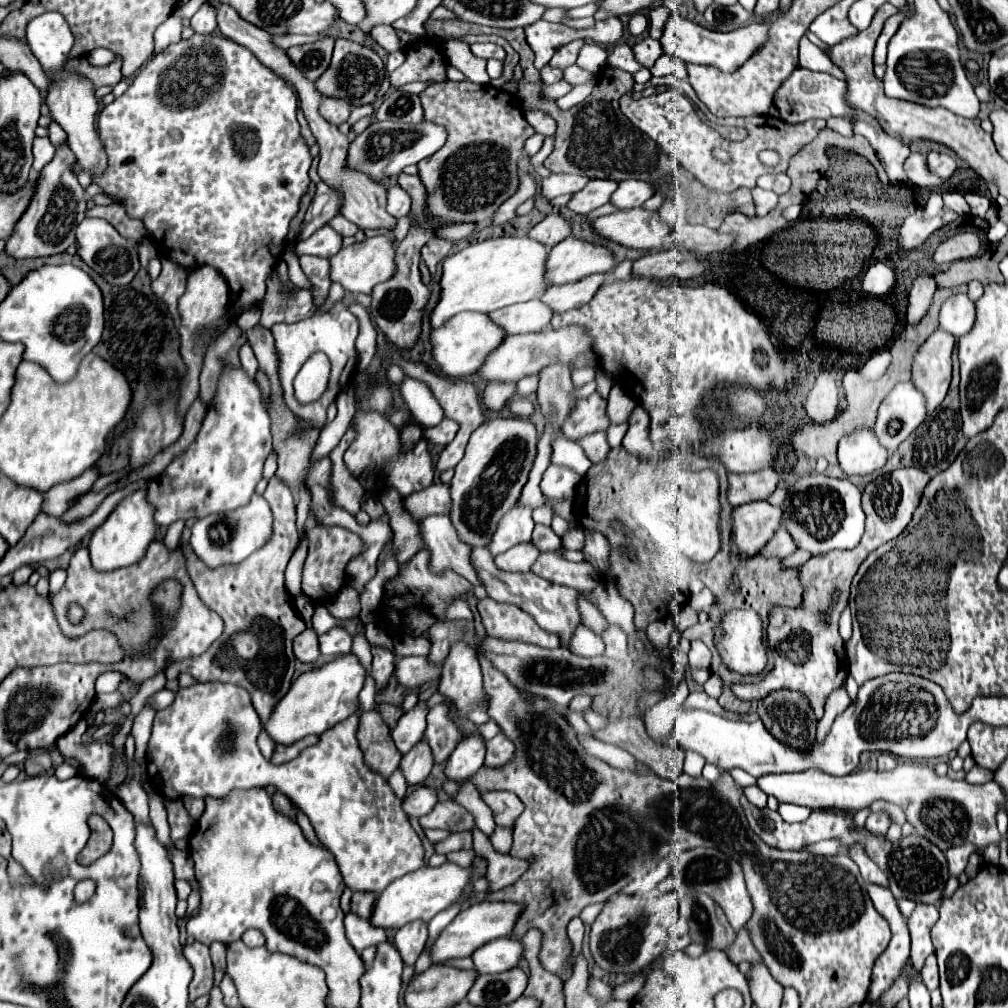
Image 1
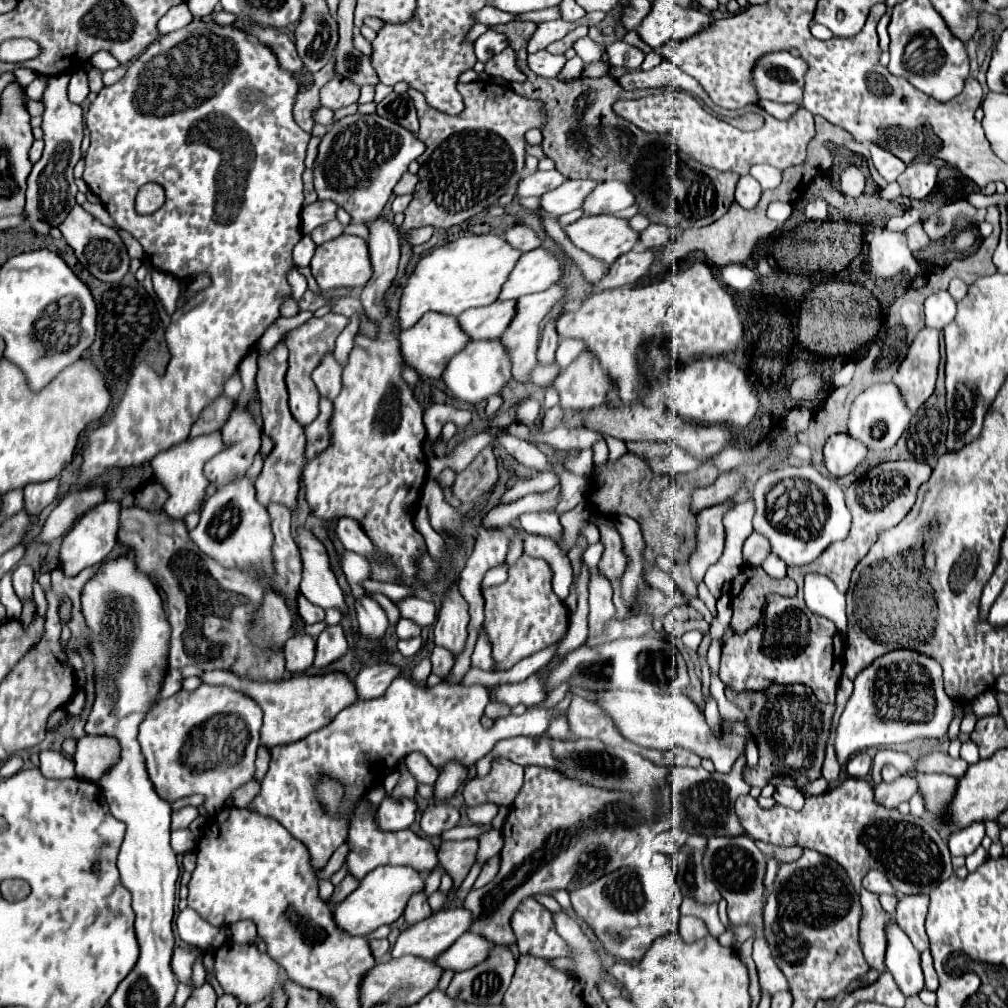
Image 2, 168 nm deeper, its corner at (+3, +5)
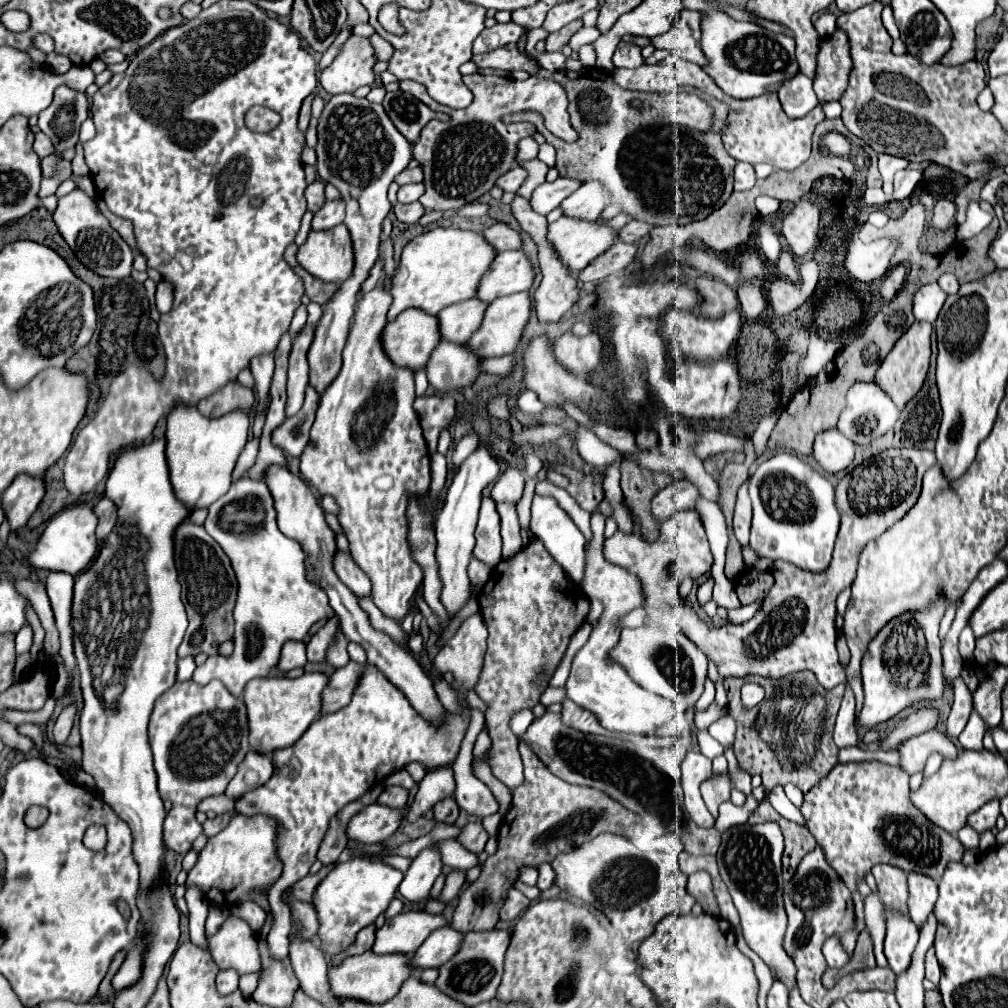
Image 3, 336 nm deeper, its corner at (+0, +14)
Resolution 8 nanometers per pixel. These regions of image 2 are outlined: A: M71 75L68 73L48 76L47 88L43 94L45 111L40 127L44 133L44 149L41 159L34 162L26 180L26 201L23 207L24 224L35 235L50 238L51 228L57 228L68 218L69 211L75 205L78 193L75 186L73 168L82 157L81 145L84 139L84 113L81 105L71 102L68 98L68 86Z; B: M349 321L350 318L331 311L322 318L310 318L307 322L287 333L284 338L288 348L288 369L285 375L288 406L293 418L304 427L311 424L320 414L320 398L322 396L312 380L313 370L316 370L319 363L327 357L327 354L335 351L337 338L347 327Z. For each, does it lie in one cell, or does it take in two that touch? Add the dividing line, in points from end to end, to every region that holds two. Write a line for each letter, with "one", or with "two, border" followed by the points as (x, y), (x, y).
A: one
B: one

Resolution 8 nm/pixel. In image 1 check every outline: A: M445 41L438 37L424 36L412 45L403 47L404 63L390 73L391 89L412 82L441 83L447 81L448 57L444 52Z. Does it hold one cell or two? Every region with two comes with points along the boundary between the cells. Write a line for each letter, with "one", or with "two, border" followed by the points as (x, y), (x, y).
A: one

